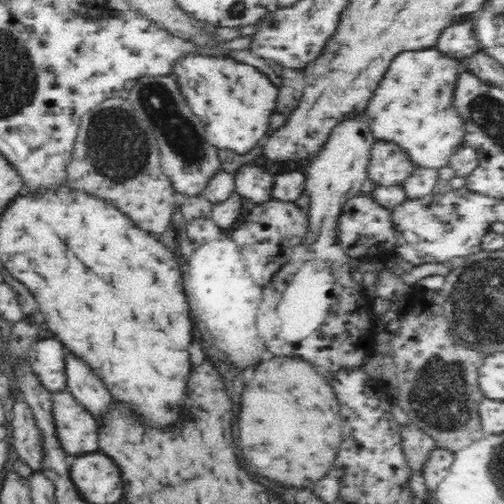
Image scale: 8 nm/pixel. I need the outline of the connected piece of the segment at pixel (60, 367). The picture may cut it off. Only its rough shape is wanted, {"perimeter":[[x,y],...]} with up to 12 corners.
{"perimeter":[[35,342],[28,368],[50,392],[66,390],[64,346]]}

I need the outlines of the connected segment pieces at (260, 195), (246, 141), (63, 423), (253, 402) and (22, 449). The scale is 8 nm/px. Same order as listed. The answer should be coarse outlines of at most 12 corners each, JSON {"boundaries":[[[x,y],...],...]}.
{"boundaries":[[[244,164],[234,190],[255,204],[273,198],[273,169]],[[188,52],[181,95],[228,158],[254,154],[278,88],[254,66]],[[70,392],[52,394],[57,437],[72,456],[98,450],[98,422]],[[274,356],[242,390],[244,464],[310,486],[342,442],[315,364]],[[29,404],[12,406],[12,442],[18,458],[42,471],[40,431]]]}

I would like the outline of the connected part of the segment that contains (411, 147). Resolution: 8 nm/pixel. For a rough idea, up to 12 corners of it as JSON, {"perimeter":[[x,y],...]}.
{"perimeter":[[400,52],[366,108],[378,140],[442,169],[465,140],[426,146],[454,110],[460,60]]}

